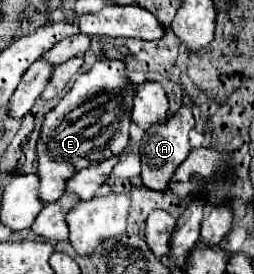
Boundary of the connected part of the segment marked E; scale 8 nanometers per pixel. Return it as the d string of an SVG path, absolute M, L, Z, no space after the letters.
M100 60L90 68L90 72L80 74L60 104L46 114L42 140L36 148L40 164L40 198L46 204L56 202L62 196L66 182L76 172L124 152L128 144L134 92L136 88L128 78L126 64L122 60Z

